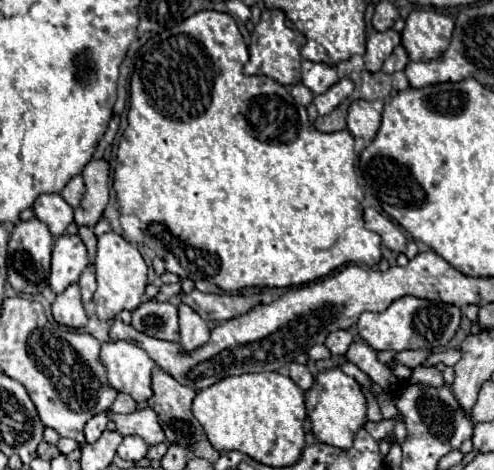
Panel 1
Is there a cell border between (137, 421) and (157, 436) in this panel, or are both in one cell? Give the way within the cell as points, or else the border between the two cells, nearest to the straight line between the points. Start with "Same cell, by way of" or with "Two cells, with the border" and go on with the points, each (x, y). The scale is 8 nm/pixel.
Same cell, by way of (144, 427)

